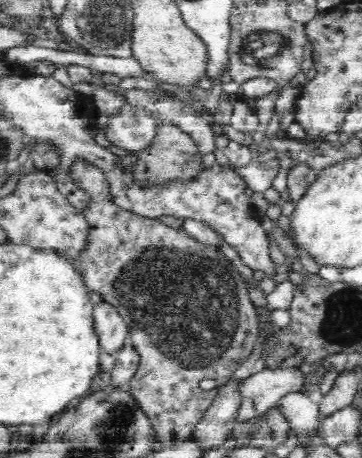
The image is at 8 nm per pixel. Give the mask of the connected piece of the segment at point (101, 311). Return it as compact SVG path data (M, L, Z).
M101 301L93 307L93 323L101 349L114 354L124 346L128 328L118 310L109 302Z

